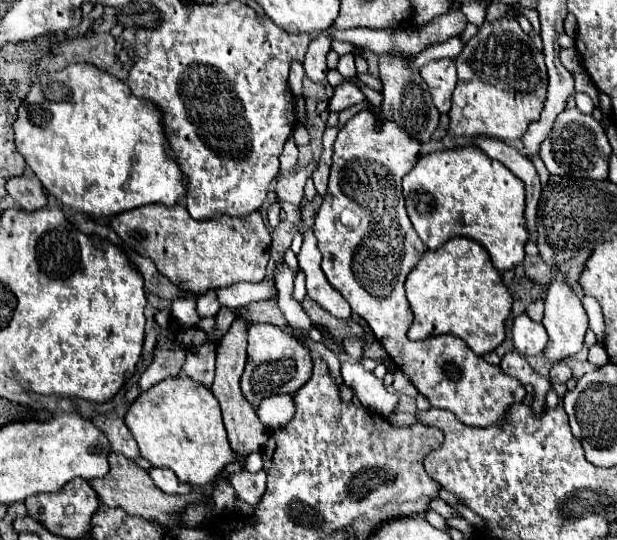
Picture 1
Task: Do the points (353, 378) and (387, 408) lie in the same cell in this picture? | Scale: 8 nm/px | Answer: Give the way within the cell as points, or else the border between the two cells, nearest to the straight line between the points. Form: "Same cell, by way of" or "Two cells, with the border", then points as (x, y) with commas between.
Same cell, by way of (371, 389)

